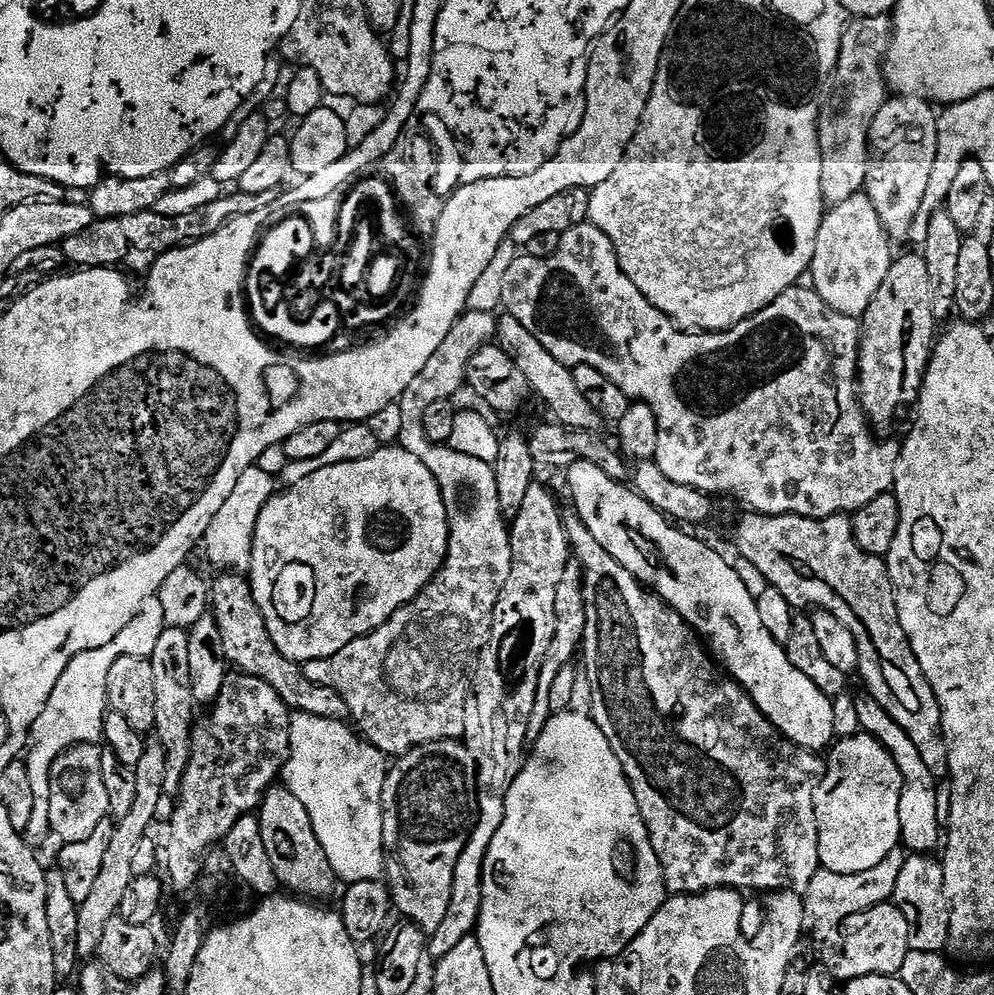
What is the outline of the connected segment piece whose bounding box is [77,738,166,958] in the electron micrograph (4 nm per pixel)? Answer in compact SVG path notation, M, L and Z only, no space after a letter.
M152 738L145 743L142 759L138 761L135 770L138 791L134 798L134 806L130 809L130 814L119 817L117 824L120 825L111 829L110 850L106 850L102 870L98 874L98 879L94 882L94 887L90 889L86 902L82 902L77 910L77 954L80 958L92 958L99 953L102 930L106 930L108 923L119 913L122 898L126 895L126 890L132 881L134 854L137 853L142 839L149 835L148 827L151 826L152 819L155 818L156 811L160 808L160 799L165 799L166 754L158 739Z

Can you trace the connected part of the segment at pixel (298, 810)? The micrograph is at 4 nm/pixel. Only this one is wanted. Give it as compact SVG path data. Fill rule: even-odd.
M273 786L265 794L258 815L270 862L274 862L277 885L309 902L327 901L324 899L338 887L338 881L330 866L330 858L326 858L326 850L322 850L322 842L318 842L318 834L314 834L306 806L302 806L286 786Z

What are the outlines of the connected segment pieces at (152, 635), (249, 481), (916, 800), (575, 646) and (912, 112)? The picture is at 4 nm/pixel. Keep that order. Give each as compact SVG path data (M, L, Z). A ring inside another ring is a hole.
M159 602L149 603L128 623L126 630L114 638L114 642L106 642L106 646L98 646L98 650L79 652L70 666L62 670L62 678L58 678L58 686L54 686L54 694L50 694L50 702L46 702L46 710L38 714L38 722L34 722L32 734L28 737L26 763L30 786L34 790L34 814L30 814L26 832L33 841L42 839L44 835L47 837L50 832L50 770L54 761L75 744L101 743L108 708L106 678L110 678L110 666L123 656L151 657L158 634L162 634L165 626L162 606Z
M251 467L238 478L230 498L222 505L222 510L214 514L214 522L206 530L202 541L202 552L208 555L210 563L216 570L248 570L252 566L252 547L254 546L254 530L258 526L258 516L270 502L270 498L278 491L277 477L266 474L266 470Z
M862 694L857 697L856 705L861 729L867 735L874 737L888 751L890 758L894 758L894 766L898 766L900 771L902 790L898 822L903 847L912 854L935 853L935 848L939 849L942 844L942 804L940 808L940 792L936 789L937 776L930 774L930 770L922 763L922 758L919 757L910 734L906 734L906 730L902 730L902 726L898 726L898 722L894 722L890 714L886 714L878 698Z
M570 562L566 566L562 582L558 585L558 602L556 603L556 625L554 626L554 642L550 642L549 653L542 662L541 673L538 677L538 690L534 698L534 710L530 714L528 727L529 741L535 742L548 724L548 717L553 715L550 710L550 690L554 687L554 678L558 678L562 666L573 663L577 659L584 642L586 630L586 602L584 601L584 581L579 563Z
M893 95L885 100L882 110L878 110L878 118L874 118L868 135L870 159L864 186L888 231L888 239L893 242L913 235L916 216L926 208L940 133L938 112L935 110L929 101L919 96Z

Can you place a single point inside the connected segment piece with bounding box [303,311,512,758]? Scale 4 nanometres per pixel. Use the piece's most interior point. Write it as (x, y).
(406, 683)

